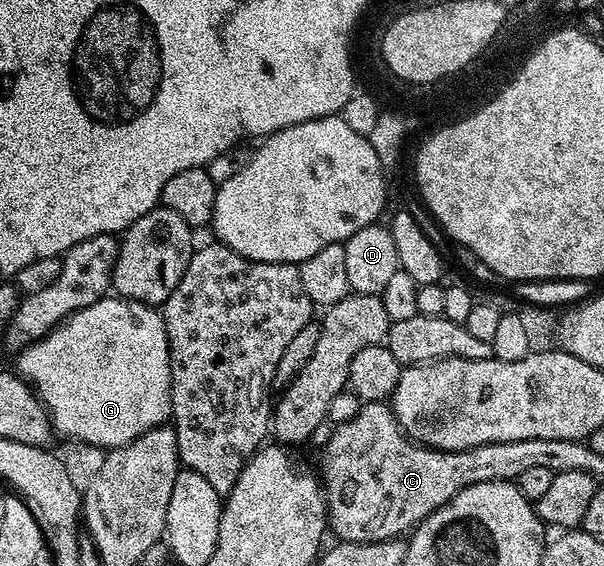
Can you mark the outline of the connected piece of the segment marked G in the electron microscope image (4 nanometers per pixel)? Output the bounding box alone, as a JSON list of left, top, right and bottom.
[17,297,171,449]

